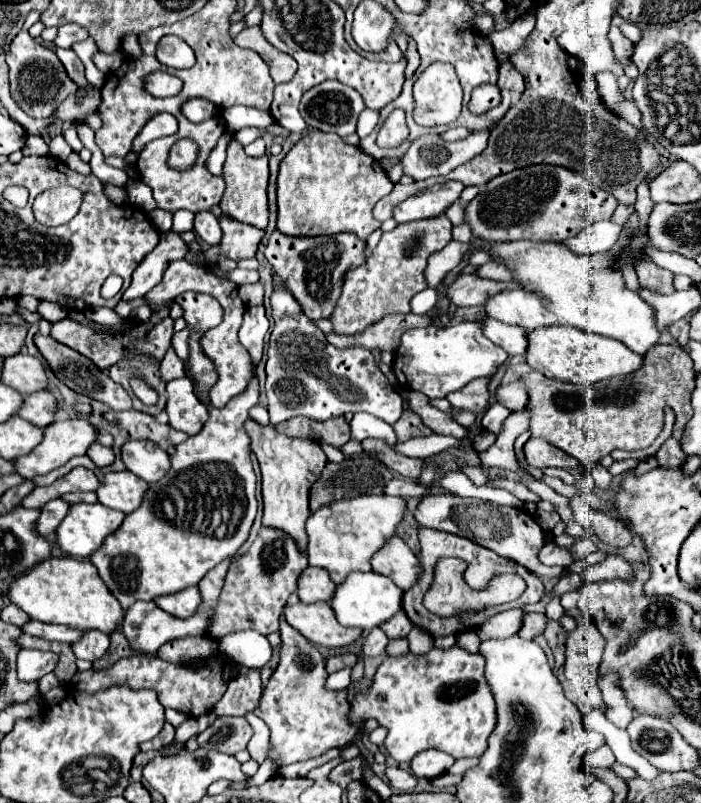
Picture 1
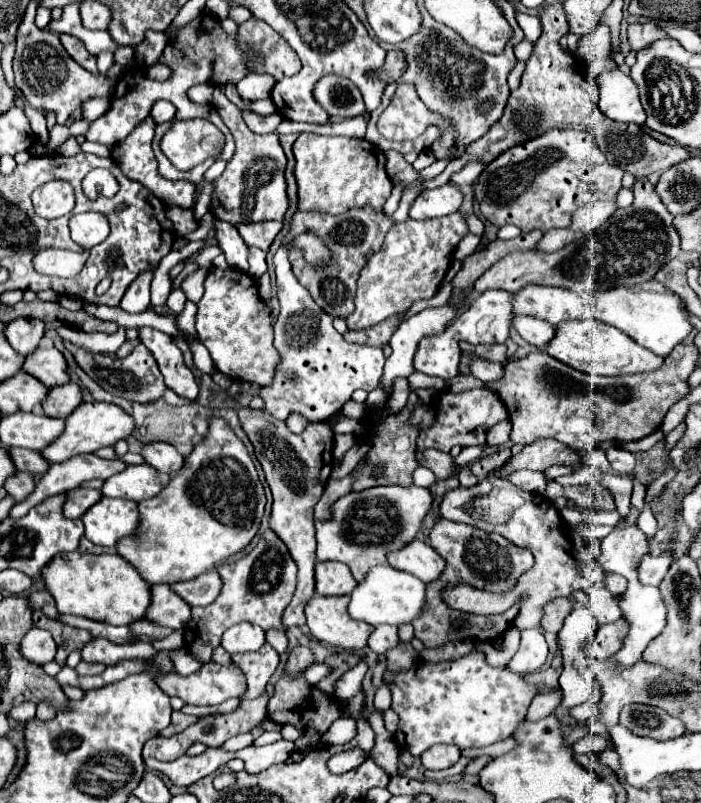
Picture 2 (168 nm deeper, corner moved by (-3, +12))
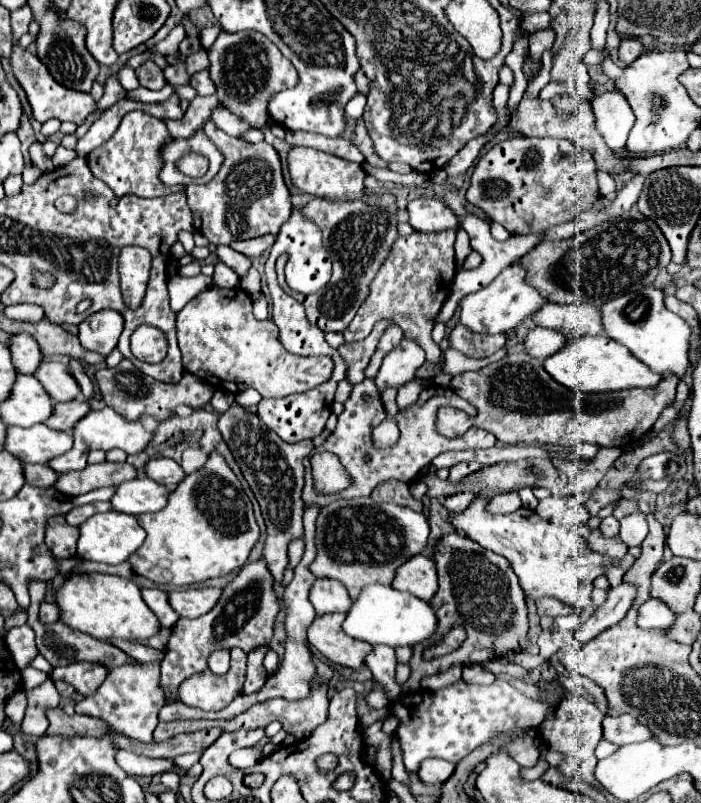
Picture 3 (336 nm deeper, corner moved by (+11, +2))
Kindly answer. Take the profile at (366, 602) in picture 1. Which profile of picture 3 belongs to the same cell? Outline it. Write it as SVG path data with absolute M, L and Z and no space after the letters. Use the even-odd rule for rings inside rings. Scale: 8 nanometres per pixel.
M372 583L362 591L360 599L354 601L342 625L342 629L354 639L366 641L370 645L388 645L388 647L414 647L432 637L436 627L438 621L430 603L418 599L412 593L404 593L380 583Z

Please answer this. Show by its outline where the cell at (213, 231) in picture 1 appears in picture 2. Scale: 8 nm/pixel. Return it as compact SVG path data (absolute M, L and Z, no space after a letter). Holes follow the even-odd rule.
M214 219L214 231L216 231L216 239L220 243L220 249L226 255L226 261L230 267L240 269L240 271L248 271L248 247L242 241L242 237L238 235L236 227L230 223L222 223L220 219Z

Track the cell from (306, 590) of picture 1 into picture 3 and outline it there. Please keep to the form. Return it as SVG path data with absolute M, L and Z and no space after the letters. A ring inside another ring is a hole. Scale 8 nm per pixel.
M316 579L310 591L310 603L314 605L318 615L326 613L348 613L352 607L352 599L348 589L336 579Z

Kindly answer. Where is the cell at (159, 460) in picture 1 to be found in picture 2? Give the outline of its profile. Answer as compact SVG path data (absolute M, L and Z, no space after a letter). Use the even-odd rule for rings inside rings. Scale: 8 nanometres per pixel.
M146 443L140 455L148 465L152 465L162 473L174 473L184 463L184 457L170 443Z

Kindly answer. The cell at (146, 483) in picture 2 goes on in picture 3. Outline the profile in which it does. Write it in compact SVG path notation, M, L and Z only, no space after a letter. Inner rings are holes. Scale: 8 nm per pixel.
M140 477L118 485L116 495L112 497L112 505L116 511L142 515L142 513L164 509L164 505L168 503L168 493L170 489L166 489L164 485L148 477Z

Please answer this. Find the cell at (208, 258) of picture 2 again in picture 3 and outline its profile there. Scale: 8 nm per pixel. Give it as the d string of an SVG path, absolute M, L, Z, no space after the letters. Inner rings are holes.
M221 261L215 264L213 279L218 279L213 284L221 288L236 288L240 283L238 275Z

